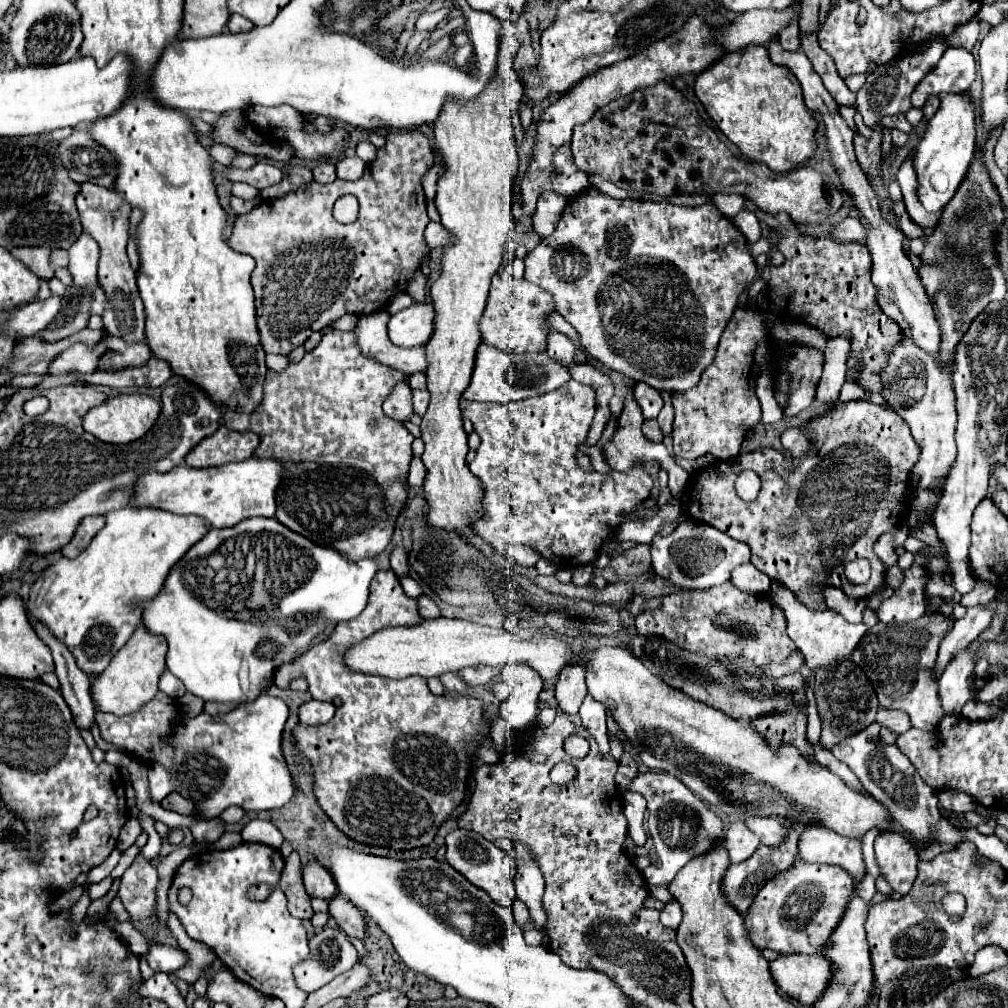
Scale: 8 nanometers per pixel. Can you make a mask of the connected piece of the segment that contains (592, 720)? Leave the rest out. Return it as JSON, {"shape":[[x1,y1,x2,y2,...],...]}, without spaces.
{"shape":[[586,697,580,707,580,719,582,725,598,725,598,721,606,721,606,709,590,697]]}

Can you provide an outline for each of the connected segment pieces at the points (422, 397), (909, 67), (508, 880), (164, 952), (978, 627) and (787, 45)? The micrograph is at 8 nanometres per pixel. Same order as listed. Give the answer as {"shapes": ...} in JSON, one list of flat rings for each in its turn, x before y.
{"shapes":[[[414,391,412,405,414,405,414,413,416,415,424,415,424,411,428,407,428,399,430,399,430,393,428,391]],[[932,39,924,53,906,55,902,59,894,59,894,63,884,63,882,67,876,67,876,71,866,77,866,83,856,93,856,101,854,101,854,109,856,109,856,113,862,115,864,125,876,127,882,117,906,113,912,107,910,105,910,93,922,81,922,75,926,75,926,71,930,71,932,65,938,63,938,59,942,57,944,49,946,49,946,45,942,41]],[[456,829,448,833,446,837,446,861,460,871,472,885,484,889,498,905,512,907,516,899,516,887,514,887,514,875,516,875,516,863,512,855,498,849,492,841,484,839,482,835,466,829]],[[156,945,156,947,150,947,150,951,148,951,150,967,154,971,162,971,162,973,168,973,168,975,182,969,188,961,190,961,190,955,180,947]],[[972,607,966,611,962,619,954,621,954,627,946,633,946,637,940,643,938,659,932,671,932,681,938,681,942,671,948,667,948,663,954,659,954,655,960,655,966,651,966,647,990,625,990,617,994,613,994,607]],[[790,23,788,27,784,27,780,31,780,45,786,49,786,51,796,51,800,47,800,31,798,31,798,23]]]}

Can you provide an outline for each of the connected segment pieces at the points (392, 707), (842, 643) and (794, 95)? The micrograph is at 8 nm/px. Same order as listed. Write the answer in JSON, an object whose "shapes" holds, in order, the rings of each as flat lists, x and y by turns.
{"shapes":[[[378,571,370,585,370,601,366,609,350,619,338,623,328,639,310,647,304,655,278,667,274,673,274,685,288,689,290,681,302,677,308,683,312,697,340,697,344,699,338,713,324,725,306,727,298,723,294,737,304,757,314,765,314,793,320,807,336,823,336,827,358,843,384,845,392,849,412,849,432,843,440,825,454,813,454,809,466,799,466,781,472,771,472,757,476,745,488,733,488,719,484,701,478,697,454,697,434,695,424,677,412,675,406,679,388,679,380,675,366,675,352,671,344,663,344,653,386,627,418,625,424,617,418,613,416,599,404,595,400,581,392,571]],[[774,587,774,589,768,591,768,595,786,613,786,619,788,619,788,637,802,651,802,655,806,659,806,665,812,671,818,669,818,667,822,667,822,665,834,663,838,659,848,659,852,655,852,651,856,649,858,641,868,631,868,627,864,623,852,625,846,619,842,619,842,615,838,615,838,613,806,609,806,605,804,603,798,603,798,597,792,591,788,591,786,587]],[[750,45,732,53,724,53,716,59,708,69,696,75,694,93,704,105,710,119,718,125,718,129,752,161,764,163,774,171,790,171,802,165,814,153,814,113,810,113,802,99,802,89,798,79,780,65,770,63,770,53,764,45]]]}

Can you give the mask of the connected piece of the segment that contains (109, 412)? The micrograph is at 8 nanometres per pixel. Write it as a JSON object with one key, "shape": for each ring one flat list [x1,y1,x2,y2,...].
{"shape":[[116,395,106,399,102,405,94,407,90,413,86,413,82,425,88,433,92,433,96,439,104,443,126,445,146,435,148,429,158,419,158,415,160,415,160,405,148,395]]}

